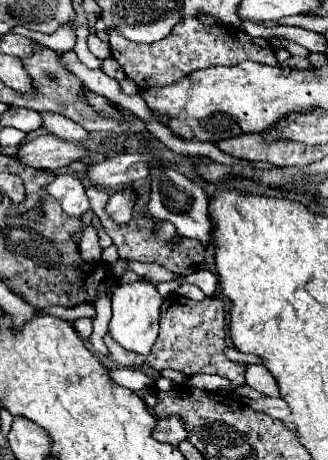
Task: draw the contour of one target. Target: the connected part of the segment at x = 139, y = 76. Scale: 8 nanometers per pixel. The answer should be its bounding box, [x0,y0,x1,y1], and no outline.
[108,18,278,88]

